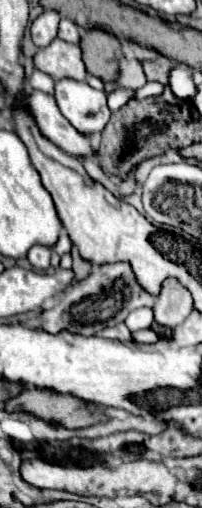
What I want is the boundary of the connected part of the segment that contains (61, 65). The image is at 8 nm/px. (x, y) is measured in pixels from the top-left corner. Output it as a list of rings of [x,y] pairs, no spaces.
[[[55,38],[53,44],[39,48],[33,56],[33,64],[37,70],[49,74],[53,80],[85,80],[87,76],[85,64],[81,60],[81,48],[77,44],[67,44],[59,38]]]

